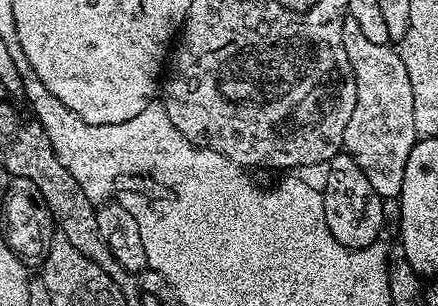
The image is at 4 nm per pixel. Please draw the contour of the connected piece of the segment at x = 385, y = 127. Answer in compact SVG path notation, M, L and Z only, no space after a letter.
M347 18L344 21L344 29L342 30L344 37L344 53L348 55L348 61L352 67L354 81L356 83L356 109L352 109L352 117L348 117L348 125L344 128L344 141L342 142L345 154L350 155L356 161L356 165L360 165L360 169L364 169L364 177L368 177L368 181L372 185L372 189L376 189L376 193L381 199L397 199L402 194L402 186L404 185L404 165L408 165L408 153L412 153L412 145L419 138L416 129L412 125L412 85L408 82L408 72L404 70L404 61L401 54L397 50L393 51L393 46L376 45L372 41L368 41L368 37L364 37L364 33L360 33L360 25L356 25L356 21Z

